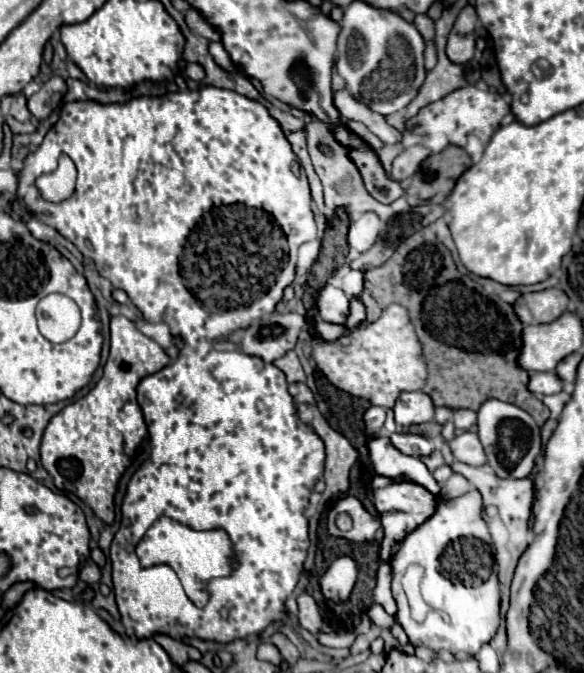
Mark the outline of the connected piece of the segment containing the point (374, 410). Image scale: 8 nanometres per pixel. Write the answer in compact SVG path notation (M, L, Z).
M370 407L366 413L364 413L364 421L366 421L366 433L372 435L372 433L378 433L384 425L384 409L382 407Z

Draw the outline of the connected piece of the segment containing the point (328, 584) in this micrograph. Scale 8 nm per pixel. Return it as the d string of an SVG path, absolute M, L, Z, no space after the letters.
M338 557L320 579L324 597L332 601L348 599L358 577L358 567L350 557Z

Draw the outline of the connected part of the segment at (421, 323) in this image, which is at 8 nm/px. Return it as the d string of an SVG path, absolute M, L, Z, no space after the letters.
M424 227L406 241L402 241L394 251L394 255L382 267L370 269L364 275L366 277L362 303L366 305L368 323L374 323L390 303L400 303L408 309L428 365L428 383L424 391L432 397L436 405L478 411L478 407L486 399L498 399L506 403L516 401L518 407L530 413L532 419L540 427L544 427L544 423L550 417L550 411L534 393L528 391L526 383L530 375L526 369L518 365L518 355L522 351L522 329L524 329L522 321L518 319L518 315L514 315L514 307L502 301L498 293L490 293L486 297L480 283L458 271L450 251L438 241L438 237L430 227Z

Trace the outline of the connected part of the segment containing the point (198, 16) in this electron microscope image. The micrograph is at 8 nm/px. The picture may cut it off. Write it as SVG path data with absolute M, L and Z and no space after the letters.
M190 9L190 11L186 13L186 23L188 23L188 27L190 27L194 33L206 37L208 41L220 41L218 31L214 31L214 27L210 27L210 23L206 23L206 19L202 19L202 13L200 13L200 11Z

